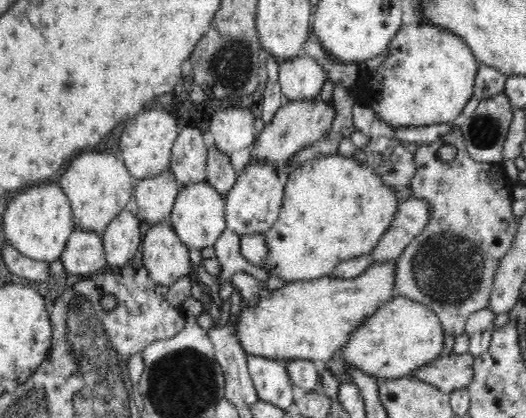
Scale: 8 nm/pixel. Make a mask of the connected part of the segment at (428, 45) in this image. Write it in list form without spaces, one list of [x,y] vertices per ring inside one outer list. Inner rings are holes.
[[[404,24],[388,42],[387,52],[385,62],[369,74],[355,98],[363,100],[363,106],[371,108],[391,128],[454,124],[474,93],[479,62],[471,49],[447,30]]]

